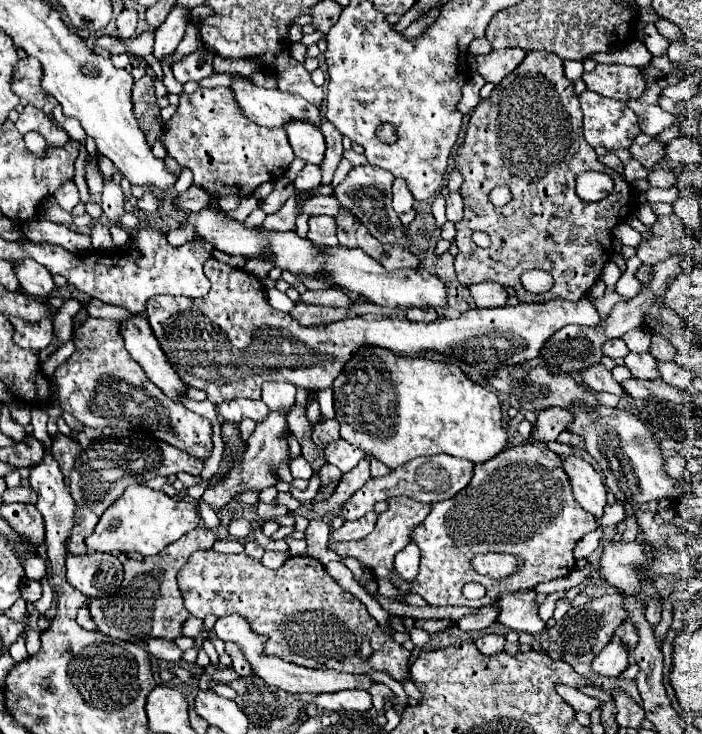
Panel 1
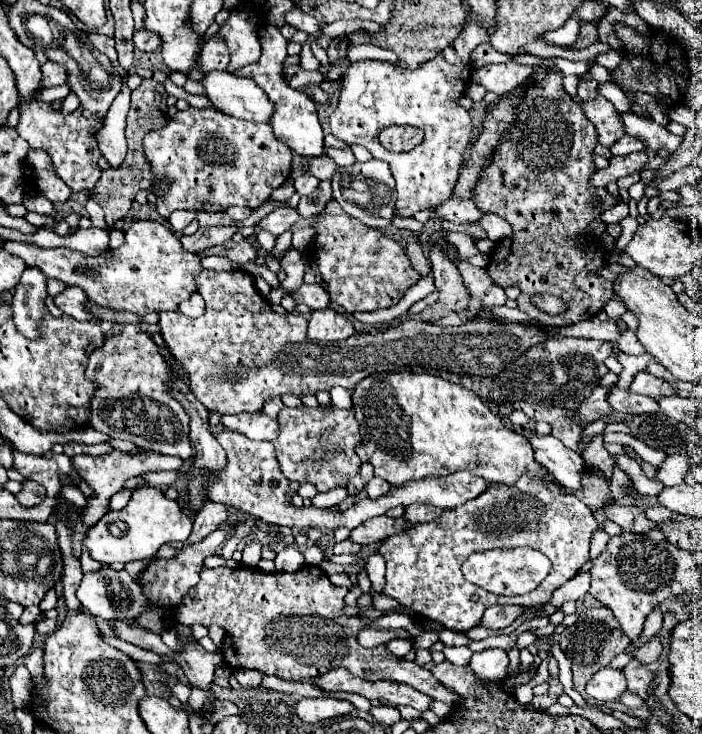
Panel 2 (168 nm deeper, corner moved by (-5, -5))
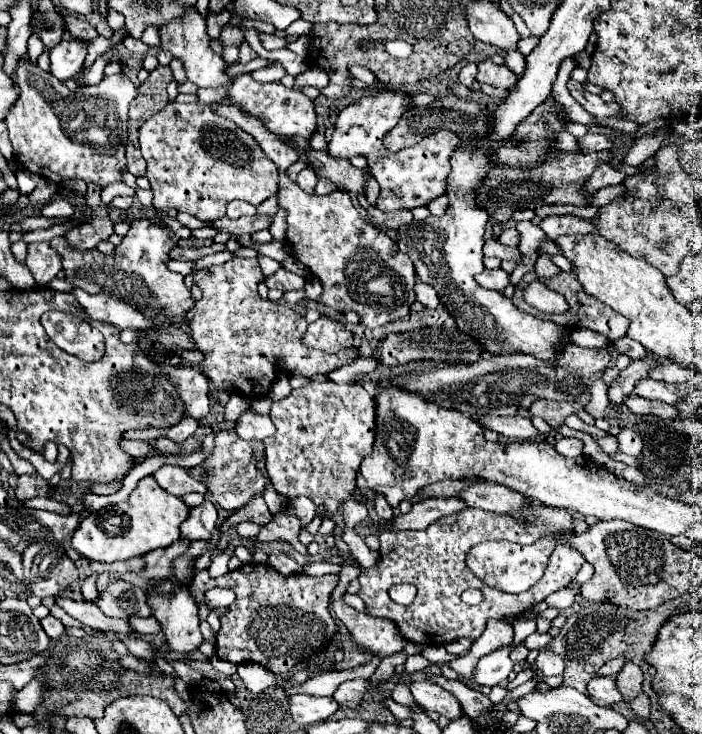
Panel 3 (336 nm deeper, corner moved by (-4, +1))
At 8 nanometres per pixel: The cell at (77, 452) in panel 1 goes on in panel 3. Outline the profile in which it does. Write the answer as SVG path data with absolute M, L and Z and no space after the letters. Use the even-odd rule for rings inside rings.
M92 573L92 575L88 575L88 577L82 579L80 587L82 587L82 595L84 595L86 601L92 601L92 597L96 595L96 581L98 581L96 573Z

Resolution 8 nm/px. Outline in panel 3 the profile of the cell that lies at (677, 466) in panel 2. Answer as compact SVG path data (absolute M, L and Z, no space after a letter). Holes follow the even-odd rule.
M622 429L618 435L620 451L626 455L632 455L636 459L642 459L642 439L632 429Z

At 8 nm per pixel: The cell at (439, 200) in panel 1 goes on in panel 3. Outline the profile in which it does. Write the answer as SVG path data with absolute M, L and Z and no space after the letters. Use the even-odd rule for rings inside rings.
M484 269L480 275L476 275L476 283L482 285L484 289L494 289L494 291L504 291L510 281L508 273L504 269Z

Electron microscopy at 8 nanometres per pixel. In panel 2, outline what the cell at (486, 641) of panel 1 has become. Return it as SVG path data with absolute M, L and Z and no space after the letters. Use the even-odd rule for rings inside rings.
M487 649L481 653L473 653L471 669L483 681L501 681L507 677L507 653L503 649Z

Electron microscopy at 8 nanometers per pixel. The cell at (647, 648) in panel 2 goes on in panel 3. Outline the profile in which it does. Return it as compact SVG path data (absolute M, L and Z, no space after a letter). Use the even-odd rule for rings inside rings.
M626 661L616 677L616 685L618 685L620 693L624 695L626 703L632 701L634 695L638 695L642 691L642 681L644 681L642 669L634 661Z

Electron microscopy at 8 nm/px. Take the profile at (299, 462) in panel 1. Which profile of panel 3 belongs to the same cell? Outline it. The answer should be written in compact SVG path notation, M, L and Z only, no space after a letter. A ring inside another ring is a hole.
M306 495L292 497L292 499L288 501L288 507L286 507L286 509L288 509L288 513L296 515L296 517L302 521L302 529L308 525L308 521L312 521L312 519L316 517L316 507L314 507L312 499L306 497Z

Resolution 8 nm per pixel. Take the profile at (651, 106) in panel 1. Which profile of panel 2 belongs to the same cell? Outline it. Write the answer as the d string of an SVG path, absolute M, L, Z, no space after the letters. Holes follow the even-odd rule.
M625 135L625 137L621 137L619 141L615 141L615 143L609 147L609 151L611 151L613 155L627 155L627 153L633 153L633 151L645 151L645 145L643 145L641 141L637 141L635 137Z

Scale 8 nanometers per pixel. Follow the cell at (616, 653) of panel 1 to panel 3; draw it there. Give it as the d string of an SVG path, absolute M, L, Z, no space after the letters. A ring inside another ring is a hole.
M594 677L588 683L588 693L602 705L614 705L622 701L622 693L616 687L616 681L612 677Z

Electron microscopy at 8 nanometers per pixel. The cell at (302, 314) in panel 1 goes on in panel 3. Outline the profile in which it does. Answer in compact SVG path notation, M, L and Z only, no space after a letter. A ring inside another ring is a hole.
M324 315L318 321L308 325L308 331L304 335L304 343L314 349L322 349L326 353L336 353L344 347L354 345L350 329L342 321L330 319Z

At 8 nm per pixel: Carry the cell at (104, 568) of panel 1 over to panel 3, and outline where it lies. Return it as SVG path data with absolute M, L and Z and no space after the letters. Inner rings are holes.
M110 579L108 587L102 593L98 593L96 605L104 615L116 619L152 615L152 607L148 605L146 591L124 579Z

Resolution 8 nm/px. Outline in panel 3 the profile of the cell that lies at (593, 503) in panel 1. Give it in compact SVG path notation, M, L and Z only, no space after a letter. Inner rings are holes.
M476 417L484 427L504 435L508 441L534 441L538 439L538 429L528 417Z

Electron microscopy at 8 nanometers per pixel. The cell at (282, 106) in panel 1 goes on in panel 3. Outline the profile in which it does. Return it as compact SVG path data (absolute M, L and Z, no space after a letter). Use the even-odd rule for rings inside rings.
M196 5L194 7L186 7L184 15L180 15L180 19L172 19L170 23L164 23L160 29L160 49L170 51L174 55L174 59L182 61L184 71L188 75L188 81L192 81L198 87L224 87L230 91L232 87L232 77L226 73L228 65L224 63L224 59L210 47L210 35L206 33L206 19L198 13Z

